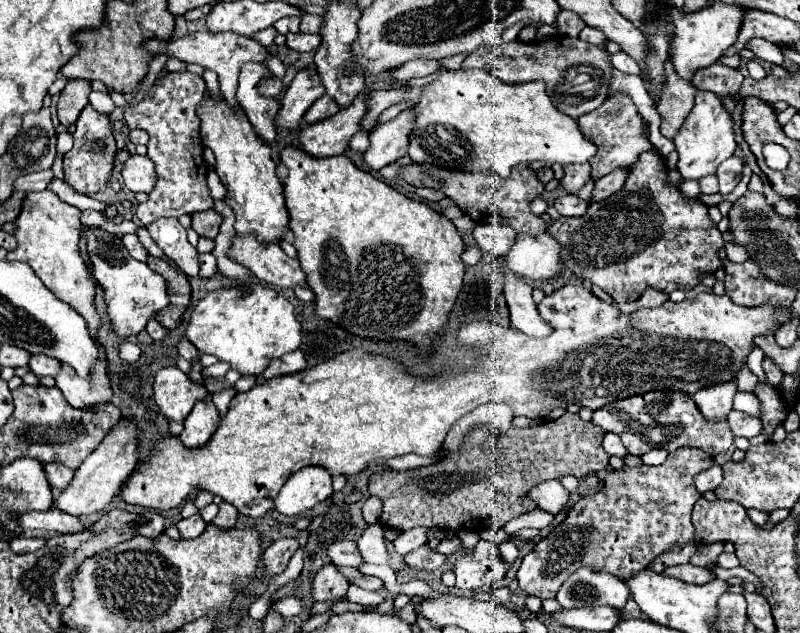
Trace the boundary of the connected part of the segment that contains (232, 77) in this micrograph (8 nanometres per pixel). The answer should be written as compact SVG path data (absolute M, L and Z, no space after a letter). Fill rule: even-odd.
M194 32L194 34L186 34L180 38L170 38L170 40L160 40L160 38L150 38L144 42L144 46L148 48L150 54L158 56L158 54L166 54L172 58L178 58L182 62L194 62L200 64L204 68L210 68L218 74L220 78L220 92L224 96L224 100L233 108L239 108L239 104L234 96L236 92L236 84L238 84L238 72L246 62L266 62L268 58L268 50L264 46L260 46L256 40L246 38L246 36L238 36L234 32L220 32L220 34L212 34L212 32Z

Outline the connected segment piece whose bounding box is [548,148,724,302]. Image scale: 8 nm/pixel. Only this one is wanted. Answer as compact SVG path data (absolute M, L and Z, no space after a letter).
M652 148L650 152L642 152L642 156L638 158L638 162L630 168L630 174L628 174L628 178L626 178L622 190L618 190L614 196L610 196L610 198L602 200L602 202L590 204L590 206L588 206L588 212L586 212L584 216L578 216L578 218L558 218L556 222L550 224L548 232L562 244L562 262L564 262L564 266L566 266L570 272L574 272L576 276L590 278L592 284L596 284L596 286L600 286L602 290L606 290L606 292L614 298L614 302L634 302L634 300L638 300L638 298L642 296L642 292L644 292L646 288L656 288L656 290L662 290L662 292L666 292L666 294L670 294L672 290L680 290L680 288L682 288L684 292L688 292L690 288L694 288L694 286L700 284L700 276L702 276L702 274L714 274L718 268L724 268L724 262L722 262L720 256L718 256L718 252L724 248L724 238L722 238L722 232L716 228L716 224L710 220L710 216L708 216L708 206L706 206L704 202L700 202L698 198L684 198L682 192L680 192L680 188L678 188L678 186L672 186L672 184L668 182L666 160L664 160L664 156L660 156L658 150L654 150L654 148Z

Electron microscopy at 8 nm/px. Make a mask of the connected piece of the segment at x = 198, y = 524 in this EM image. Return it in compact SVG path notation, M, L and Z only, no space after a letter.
M194 514L194 516L186 518L186 520L180 520L176 524L176 528L180 530L182 538L196 538L196 536L200 536L206 530L206 522L202 520L200 514Z

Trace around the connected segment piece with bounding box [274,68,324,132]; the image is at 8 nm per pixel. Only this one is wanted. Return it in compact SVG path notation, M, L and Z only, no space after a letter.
M316 68L300 70L282 96L278 116L274 116L276 132L296 130L304 112L322 94L324 94L324 86L322 86L322 80L320 80Z

